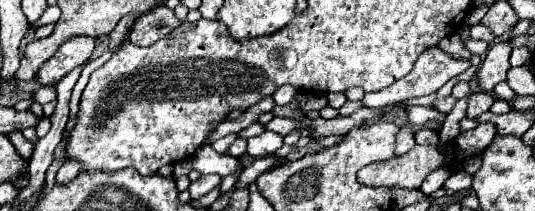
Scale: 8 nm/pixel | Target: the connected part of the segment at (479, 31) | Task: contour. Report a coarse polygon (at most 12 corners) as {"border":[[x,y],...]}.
{"border":[[476,24],[470,28],[472,40],[484,40],[492,44],[492,36],[486,26]]}

